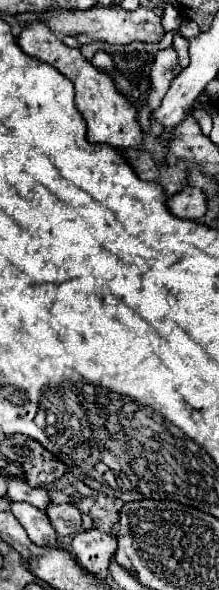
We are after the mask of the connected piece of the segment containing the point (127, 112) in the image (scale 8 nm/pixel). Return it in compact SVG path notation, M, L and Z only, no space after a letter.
M44 22L28 24L22 30L22 34L18 38L18 44L26 54L38 58L40 62L52 64L68 80L72 80L72 84L76 88L76 98L74 98L76 108L82 114L82 118L86 120L86 124L88 124L88 140L90 142L94 142L94 144L104 142L104 144L114 146L114 148L140 148L142 146L142 130L140 130L140 126L136 122L134 104L128 100L126 94L122 94L114 86L112 78L104 70L92 66L82 56L82 52L78 48L68 48L64 42L58 42L56 34Z

